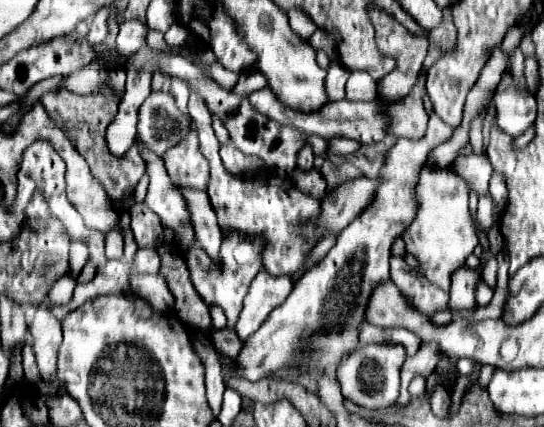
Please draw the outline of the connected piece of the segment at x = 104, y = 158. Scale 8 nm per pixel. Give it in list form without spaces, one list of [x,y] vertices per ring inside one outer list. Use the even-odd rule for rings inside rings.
[[[59,89],[59,91],[51,91],[45,93],[41,97],[41,103],[45,107],[45,111],[57,121],[57,125],[63,127],[65,135],[69,135],[69,139],[73,139],[77,151],[87,159],[91,175],[95,179],[99,179],[107,191],[107,195],[111,199],[119,199],[121,195],[125,195],[127,191],[133,191],[143,175],[145,169],[145,161],[141,159],[137,147],[131,147],[123,157],[117,157],[113,153],[109,153],[107,149],[107,139],[105,139],[105,129],[109,127],[109,123],[113,121],[115,113],[117,113],[117,101],[115,99],[105,99],[105,97],[83,97],[83,95],[75,95],[67,89]]]

